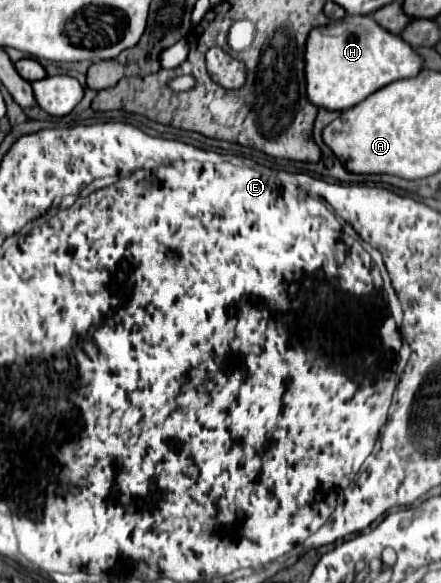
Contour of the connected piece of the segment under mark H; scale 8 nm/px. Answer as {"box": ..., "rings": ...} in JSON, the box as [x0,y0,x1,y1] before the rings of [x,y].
{"box":[306,16,424,110],"rings":[[[346,16],[344,20],[330,22],[328,26],[314,28],[310,32],[310,38],[306,42],[306,92],[308,100],[314,106],[326,108],[326,110],[348,110],[374,94],[376,90],[388,86],[390,82],[414,78],[422,70],[424,58],[400,36],[390,34],[384,30],[378,22],[374,22],[374,16]]]}

